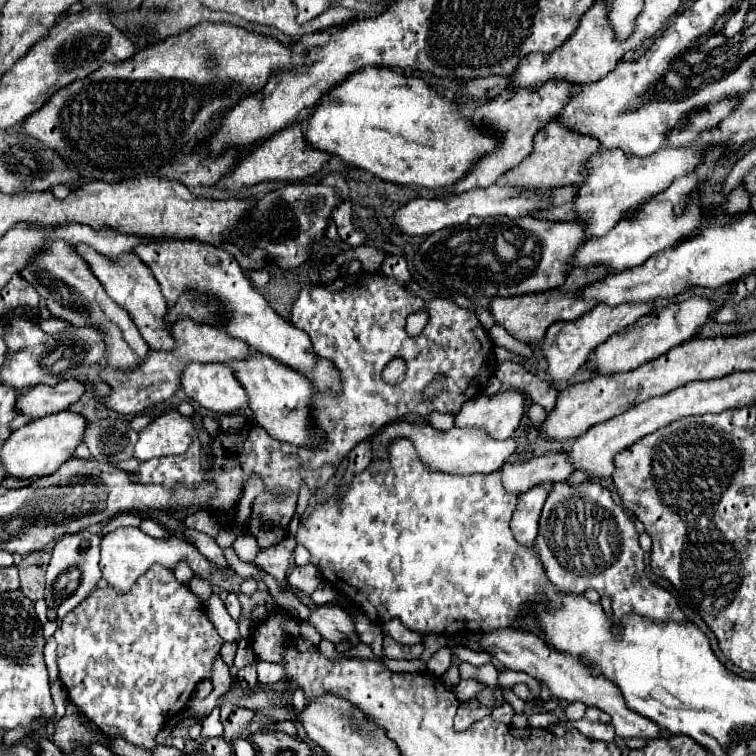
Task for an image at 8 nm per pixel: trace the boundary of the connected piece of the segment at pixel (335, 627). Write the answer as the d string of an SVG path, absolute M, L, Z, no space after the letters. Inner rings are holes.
M331 605L315 607L315 609L311 609L307 621L327 641L333 641L333 643L341 643L341 641L355 641L357 643L359 641L353 621L339 607L331 607Z

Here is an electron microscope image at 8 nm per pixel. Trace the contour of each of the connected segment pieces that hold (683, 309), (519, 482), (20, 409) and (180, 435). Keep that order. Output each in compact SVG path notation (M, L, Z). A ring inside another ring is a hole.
M693 295L683 303L671 303L663 309L657 309L657 311L637 319L631 327L609 337L603 345L599 345L599 367L595 367L595 373L613 375L613 373L623 373L623 371L633 371L635 367L643 365L645 361L651 361L657 355L667 353L671 347L681 345L687 339L691 339L697 333L697 329L707 321L707 317L713 309L715 307L711 305L711 299Z
M559 451L559 453L549 453L543 457L533 457L525 463L505 463L503 465L503 485L507 491L515 491L517 495L525 493L527 489L531 489L533 485L541 485L541 483L555 483L555 481L563 481L567 479L571 473L575 471L575 467L569 463L567 453Z
M77 379L61 381L55 387L37 385L17 397L17 413L27 415L29 419L65 411L85 393L85 383Z
M171 409L155 417L147 427L139 431L139 441L133 449L137 461L149 461L161 455L183 455L197 437L197 429L189 417Z

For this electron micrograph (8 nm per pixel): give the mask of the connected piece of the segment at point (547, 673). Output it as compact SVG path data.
M509 627L509 629L497 629L491 635L489 633L473 633L473 635L479 639L479 643L487 649L487 653L493 659L503 663L511 671L523 671L535 679L545 681L549 685L551 695L561 699L563 703L581 701L585 705L599 707L601 711L609 713L615 733L621 739L625 739L625 737L643 737L643 739L657 737L659 727L651 719L645 719L645 717L637 715L635 711L631 711L625 705L625 701L621 699L621 691L611 681L607 681L599 675L593 675L583 661L579 663L577 657L569 657L569 655L563 655L563 653L547 647L543 643L543 639L539 639L535 633L519 629L519 627Z

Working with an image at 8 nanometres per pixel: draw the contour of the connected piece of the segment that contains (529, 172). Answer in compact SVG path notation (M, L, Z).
M551 119L535 137L535 151L517 167L505 173L507 183L511 185L525 185L525 187L563 187L569 185L569 171L571 171L571 183L581 183L581 167L589 161L591 155L595 155L601 149L601 143L593 139L591 135L581 135L577 131L569 131L567 127L561 127L555 119Z

